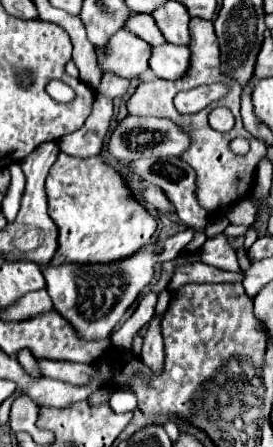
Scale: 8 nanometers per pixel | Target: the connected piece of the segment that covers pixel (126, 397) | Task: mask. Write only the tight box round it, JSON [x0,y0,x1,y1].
[109,391,137,413]

